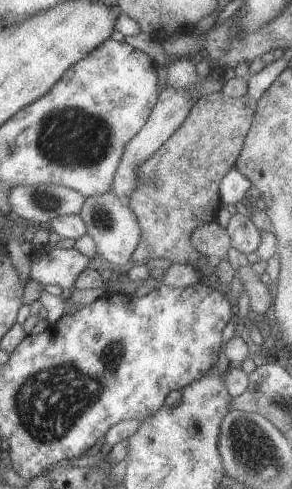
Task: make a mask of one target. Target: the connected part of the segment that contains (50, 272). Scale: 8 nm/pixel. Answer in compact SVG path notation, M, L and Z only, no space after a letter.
M47 244L32 258L31 279L44 287L58 285L67 293L75 286L78 275L89 268L91 262L96 262L74 248L64 250Z

